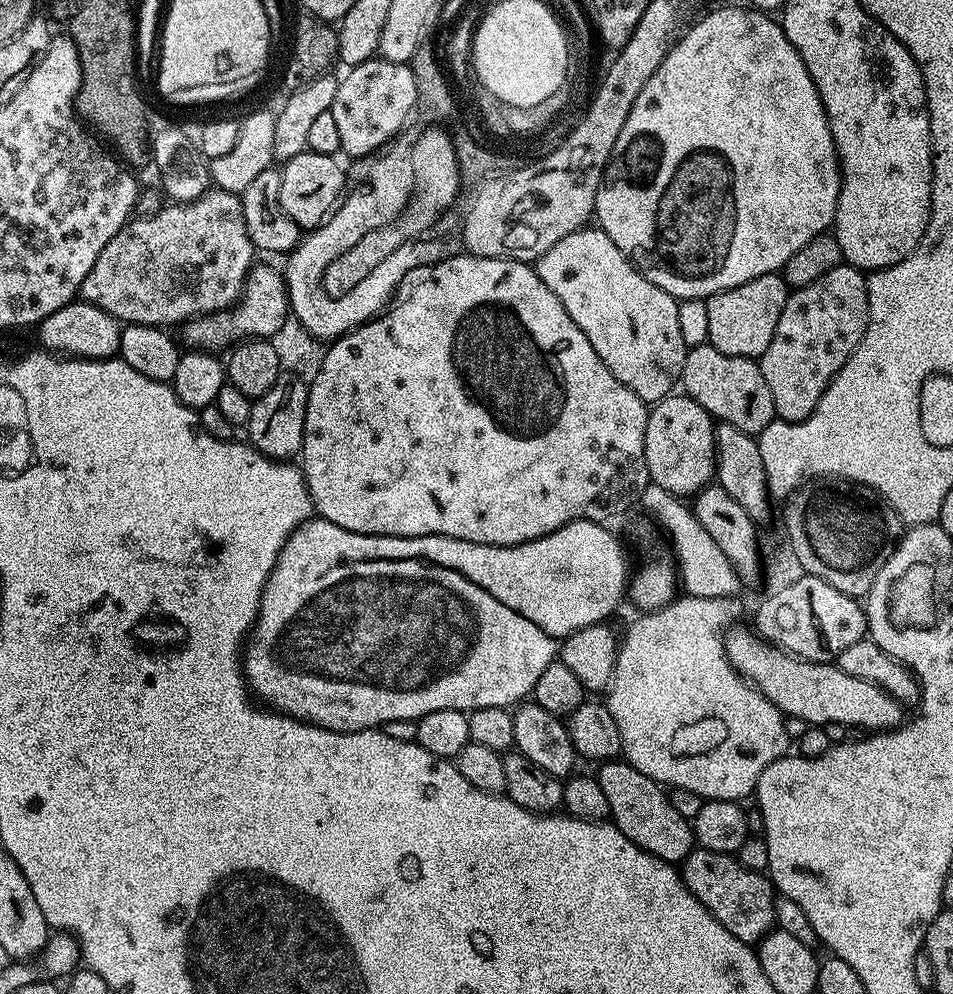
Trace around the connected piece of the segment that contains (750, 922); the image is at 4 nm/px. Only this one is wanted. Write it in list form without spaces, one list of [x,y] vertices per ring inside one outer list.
[[[695,847],[680,864],[684,885],[725,926],[734,938],[756,936],[756,870],[740,864],[731,853]]]

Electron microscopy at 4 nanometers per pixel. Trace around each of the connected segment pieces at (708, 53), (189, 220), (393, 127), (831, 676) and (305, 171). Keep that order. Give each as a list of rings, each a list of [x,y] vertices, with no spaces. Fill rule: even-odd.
[[[751,6],[716,8],[702,16],[677,40],[662,66],[654,70],[638,98],[634,98],[622,134],[618,134],[618,142],[614,142],[614,150],[604,168],[604,180],[596,195],[594,213],[595,223],[607,234],[610,242],[614,242],[614,246],[618,246],[618,250],[622,250],[622,254],[644,273],[644,277],[654,282],[654,286],[666,290],[677,301],[704,300],[716,292],[742,286],[762,274],[779,273],[784,264],[806,246],[806,242],[825,235],[833,227],[840,193],[840,159],[836,157],[828,115],[798,50],[794,50],[786,38],[783,27],[777,21],[775,24],[769,13]]]
[[[212,186],[196,200],[185,204],[172,202],[154,213],[129,219],[122,230],[106,242],[102,254],[98,254],[98,262],[90,266],[90,274],[86,274],[78,296],[83,303],[98,306],[125,325],[180,326],[197,316],[231,309],[244,291],[244,281],[254,267],[252,256],[254,249],[250,234],[246,232],[239,195]]]
[[[373,58],[339,77],[332,103],[340,152],[349,158],[370,155],[409,123],[416,107],[414,74],[409,63]],[[409,115],[409,116],[408,116]]]
[[[729,627],[723,633],[724,649],[730,666],[767,700],[774,702],[776,709],[785,716],[802,718],[809,726],[842,722],[861,730],[887,730],[905,723],[905,705],[886,694],[886,690],[846,674],[835,663],[799,660],[791,652],[773,648],[767,640],[760,639],[751,627],[736,627]]]
[[[305,150],[294,158],[283,161],[279,169],[282,178],[282,190],[278,190],[278,198],[282,202],[282,210],[294,218],[296,225],[302,230],[319,228],[333,212],[336,211],[346,189],[346,172],[339,164],[336,156],[327,156]]]

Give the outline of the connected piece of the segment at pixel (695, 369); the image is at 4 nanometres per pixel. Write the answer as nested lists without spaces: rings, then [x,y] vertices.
[[[699,344],[688,349],[682,366],[680,384],[687,396],[694,402],[698,402],[698,406],[702,406],[702,410],[706,410],[713,421],[738,426],[738,430],[758,434],[776,416],[774,398],[770,398],[770,386],[766,386],[766,378],[762,378],[759,363],[753,358],[738,358],[730,354],[722,354],[722,350],[718,350],[712,344]]]

